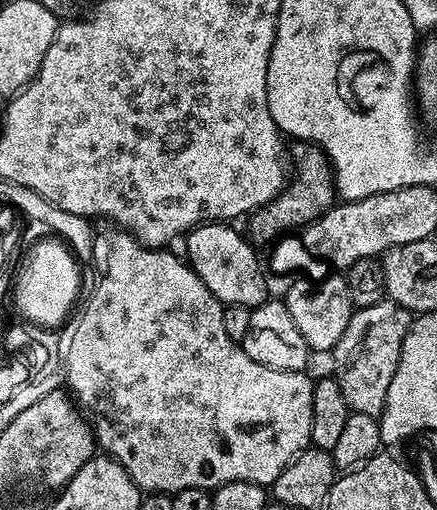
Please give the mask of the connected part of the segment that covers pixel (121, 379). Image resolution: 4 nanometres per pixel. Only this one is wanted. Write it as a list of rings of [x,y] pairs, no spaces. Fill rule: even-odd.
[[[108,226],[112,228],[104,228],[99,233],[98,231],[92,238],[92,267],[94,269],[94,279],[90,285],[90,291],[92,293],[88,296],[88,301],[84,304],[84,309],[79,312],[75,317],[76,326],[72,332],[70,342],[68,344],[68,350],[66,352],[66,364],[64,366],[64,372],[62,368],[62,376],[68,379],[67,391],[74,397],[76,395],[75,403],[85,408],[86,411],[92,415],[92,422],[90,420],[91,427],[96,427],[94,430],[94,440],[97,445],[100,444],[107,452],[107,455],[114,459],[124,468],[125,474],[133,481],[136,488],[144,494],[175,494],[186,490],[187,488],[202,488],[205,490],[215,490],[221,488],[224,484],[230,482],[254,482],[255,484],[263,484],[265,486],[271,486],[278,478],[278,474],[282,474],[282,470],[296,457],[299,452],[304,451],[305,448],[312,444],[312,435],[310,434],[310,422],[312,421],[312,386],[314,383],[313,377],[308,377],[307,371],[303,372],[283,372],[282,370],[270,370],[266,366],[262,366],[258,362],[254,362],[254,358],[250,358],[250,354],[246,354],[246,350],[237,341],[230,338],[230,334],[226,334],[226,325],[222,323],[222,314],[224,313],[224,305],[220,303],[218,298],[214,298],[214,294],[210,294],[210,290],[206,290],[206,286],[202,282],[202,278],[198,278],[198,274],[192,269],[192,265],[180,260],[172,252],[164,252],[163,247],[149,247],[140,243],[131,232],[125,230],[120,226]]]

